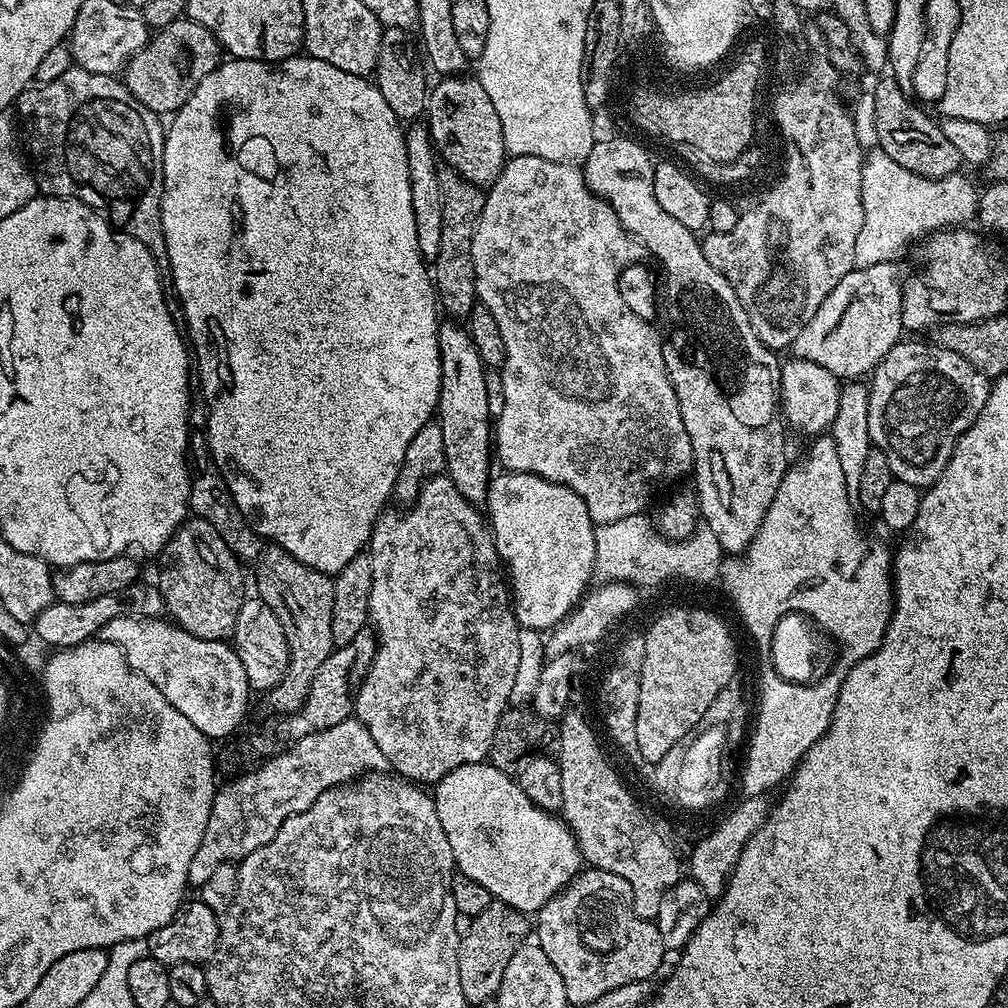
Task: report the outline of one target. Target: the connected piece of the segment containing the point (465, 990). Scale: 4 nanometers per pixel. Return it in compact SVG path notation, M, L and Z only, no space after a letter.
M493 902L482 910L482 914L469 919L458 946L458 982L462 982L462 994L469 1006L491 1001L495 997L502 974L506 974L506 965L510 958L514 958L514 950L518 950L529 936L529 917L509 904Z

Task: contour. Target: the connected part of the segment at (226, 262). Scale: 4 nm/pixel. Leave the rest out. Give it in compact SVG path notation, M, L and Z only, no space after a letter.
M297 54L288 60L269 62L267 60L237 60L225 59L190 94L188 101L171 117L172 125L167 125L164 134L164 189L162 198L162 234L166 242L166 263L172 271L172 284L176 287L176 296L184 307L186 336L190 341L191 351L194 353L194 364L200 367L200 388L204 391L204 400L208 403L208 448L212 451L215 471L226 482L232 501L246 518L246 522L265 541L275 547L286 550L298 562L310 566L319 572L335 574L340 572L346 562L365 551L366 545L372 538L372 528L376 519L385 511L387 500L393 499L392 487L398 478L398 470L402 458L406 454L406 446L410 446L410 438L422 430L437 415L440 402L440 379L442 366L440 365L440 351L438 338L442 323L441 313L438 311L438 301L433 277L430 275L429 265L424 255L418 250L418 234L414 230L414 206L410 206L410 170L406 158L404 145L405 129L402 121L386 106L386 98L376 89L371 79L354 74L346 74L346 70L338 70L338 66L330 66L330 62L322 62L318 58L307 54Z

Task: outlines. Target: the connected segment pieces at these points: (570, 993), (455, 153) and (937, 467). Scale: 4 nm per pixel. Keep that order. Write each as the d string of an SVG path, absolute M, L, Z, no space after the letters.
M591 866L577 872L557 896L551 896L535 913L534 936L540 948L546 950L546 958L554 962L554 970L562 974L562 986L566 986L566 998L572 1006L587 1006L602 998L602 994L610 994L627 984L648 982L666 955L656 923L644 920L634 910L630 882L626 882L626 878L618 878L618 874Z
M475 75L445 76L431 85L426 105L426 127L432 133L439 159L466 182L485 190L502 174L508 151L502 138L498 110Z
M901 342L882 358L870 376L869 394L869 438L871 443L886 454L890 470L895 479L910 482L915 488L927 490L946 470L954 454L954 446L970 430L970 426L982 414L990 387L989 377L984 376L962 354L940 348L937 344L907 344Z

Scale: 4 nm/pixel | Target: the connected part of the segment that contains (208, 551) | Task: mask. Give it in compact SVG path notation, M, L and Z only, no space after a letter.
M189 518L172 533L172 537L159 553L158 559L160 559L158 587L164 599L167 615L182 631L188 632L194 638L227 641L236 631L244 576L240 573L241 561L236 559L230 546L222 542L222 534L218 534L218 530L210 526L210 522L199 518Z

